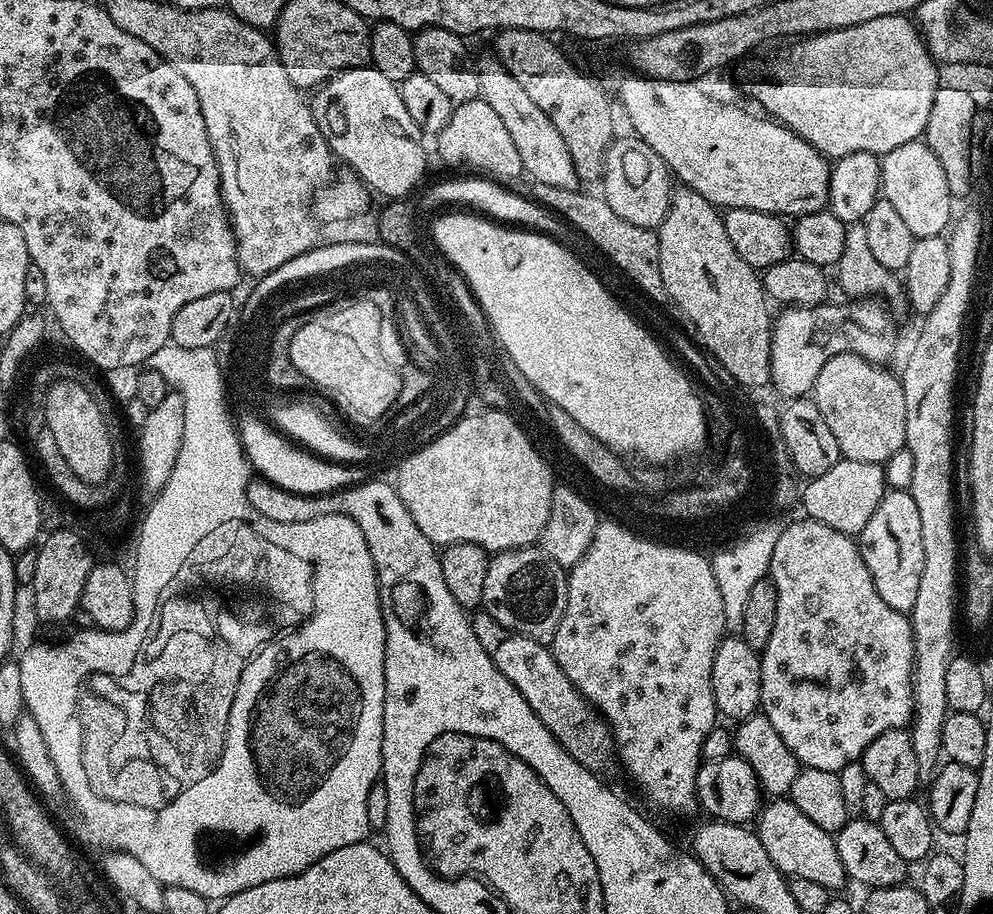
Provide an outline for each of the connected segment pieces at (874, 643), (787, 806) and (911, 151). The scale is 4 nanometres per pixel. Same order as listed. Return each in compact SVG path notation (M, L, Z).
M801 518L793 524L784 524L780 529L780 537L778 542L774 542L774 554L770 558L770 566L768 567L770 579L777 588L777 617L774 623L774 630L770 633L769 644L766 645L760 657L760 673L762 674L762 690L760 691L760 708L763 716L770 722L770 726L774 726L774 730L778 730L778 734L782 737L782 742L786 742L786 746L790 746L790 750L794 754L794 758L805 768L813 768L814 770L830 770L834 773L840 773L842 766L854 764L864 755L866 746L870 746L870 742L874 742L874 738L878 738L878 734L886 734L888 730L895 728L907 729L912 722L912 707L914 706L914 698L912 697L912 667L914 666L914 638L912 637L912 622L905 613L894 610L890 606L886 606L886 602L882 602L882 598L878 596L878 590L874 586L874 578L870 576L870 570L866 570L866 562L860 553L860 545L853 537L847 536L844 532L834 530L830 526L826 526L817 520Z
M776 798L768 803L760 810L758 835L762 846L766 846L766 854L770 854L770 862L774 862L774 866L778 866L778 870L785 877L809 880L829 890L846 884L835 835L810 822L810 818L806 818L806 814L802 814L802 810L798 810L798 806L794 806L791 799Z
M923 139L911 140L883 153L880 161L880 187L883 199L888 200L894 210L898 210L906 227L910 229L910 234L917 238L939 236L953 223L954 197L950 182L946 182L946 170L942 170L938 154L934 154L934 150L930 150L930 146Z

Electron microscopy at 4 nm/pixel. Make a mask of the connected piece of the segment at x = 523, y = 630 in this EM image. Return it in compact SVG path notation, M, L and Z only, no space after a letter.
M536 546L511 548L489 559L486 586L482 586L483 611L518 634L526 634L545 646L551 645L566 610L568 572Z

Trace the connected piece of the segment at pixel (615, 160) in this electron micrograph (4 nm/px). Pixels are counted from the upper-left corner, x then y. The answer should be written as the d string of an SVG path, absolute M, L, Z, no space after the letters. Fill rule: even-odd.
M627 134L613 139L604 154L602 165L602 181L604 192L602 198L618 214L618 218L626 218L626 222L634 222L634 226L642 226L656 230L671 206L674 191L674 180L668 167L646 146L646 142L635 135Z

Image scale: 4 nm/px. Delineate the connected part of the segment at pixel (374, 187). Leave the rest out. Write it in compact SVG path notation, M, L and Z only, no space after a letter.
M371 66L348 68L315 89L311 93L310 103L314 122L320 125L320 132L333 157L340 159L341 156L348 163L345 165L355 172L373 193L381 192L386 196L384 198L404 198L408 196L407 192L415 190L416 183L423 178L424 167L428 164L424 157L425 141L414 118L410 118L410 113L402 103L397 81L386 78L386 74Z

